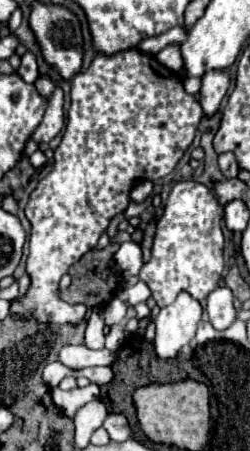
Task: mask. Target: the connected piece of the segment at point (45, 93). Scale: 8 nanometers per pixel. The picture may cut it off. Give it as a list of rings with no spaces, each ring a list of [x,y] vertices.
[[[40,75],[35,82],[35,88],[37,89],[38,93],[47,100],[49,99],[49,95],[51,95],[51,91],[53,91],[53,87],[55,87],[55,85],[51,83],[51,79],[44,75]]]

